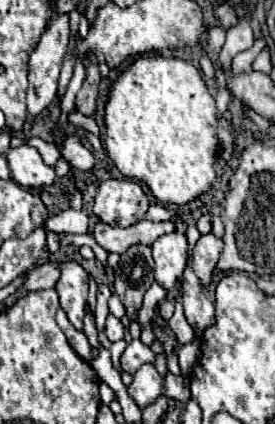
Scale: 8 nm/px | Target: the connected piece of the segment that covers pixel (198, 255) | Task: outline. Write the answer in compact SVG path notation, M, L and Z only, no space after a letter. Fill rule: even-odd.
M204 234L196 242L194 248L194 272L200 278L202 286L208 286L212 282L212 274L218 262L218 256L222 252L222 240L216 238L214 234Z

